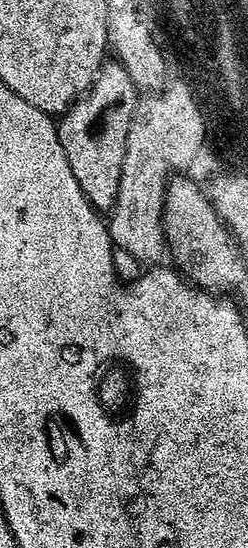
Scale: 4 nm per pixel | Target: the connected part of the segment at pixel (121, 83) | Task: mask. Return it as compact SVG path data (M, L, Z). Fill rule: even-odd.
M107 61L95 74L91 88L57 123L65 161L69 161L69 169L73 169L77 185L81 185L81 193L85 193L91 206L100 213L110 212L117 199L126 138L136 102L137 88L129 73L118 61Z

